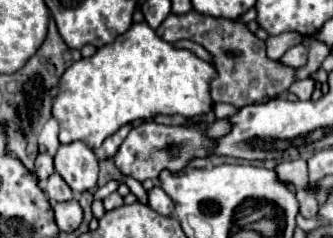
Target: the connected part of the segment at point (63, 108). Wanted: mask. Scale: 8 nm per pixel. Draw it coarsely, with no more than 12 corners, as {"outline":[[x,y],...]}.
{"outline":[[146,23],[64,71],[60,143],[208,113],[208,61]]}

